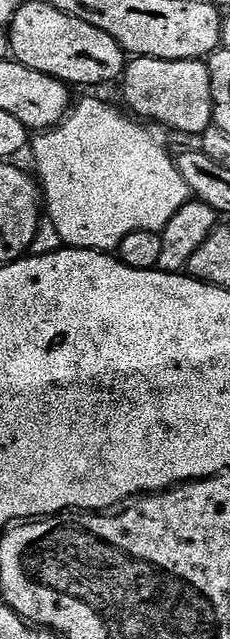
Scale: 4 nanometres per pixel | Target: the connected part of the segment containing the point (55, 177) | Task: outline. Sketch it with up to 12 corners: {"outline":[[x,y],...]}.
{"outline":[[79,97],[30,153],[65,247],[119,251],[190,200],[139,121]]}

